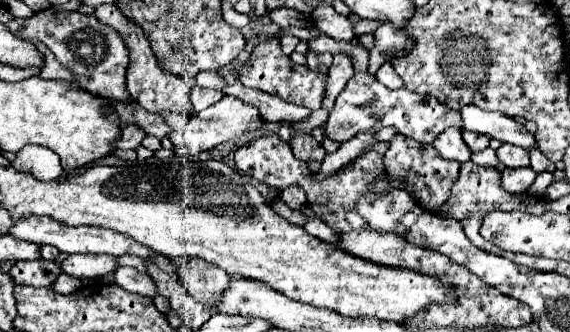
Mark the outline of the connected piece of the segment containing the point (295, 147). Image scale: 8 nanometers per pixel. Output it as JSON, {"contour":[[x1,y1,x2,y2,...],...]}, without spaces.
{"contour":[[296,133,296,137,292,137,290,141,292,153,294,157,302,159,302,161,320,161,322,162,326,151,322,145,318,145,310,133]]}

